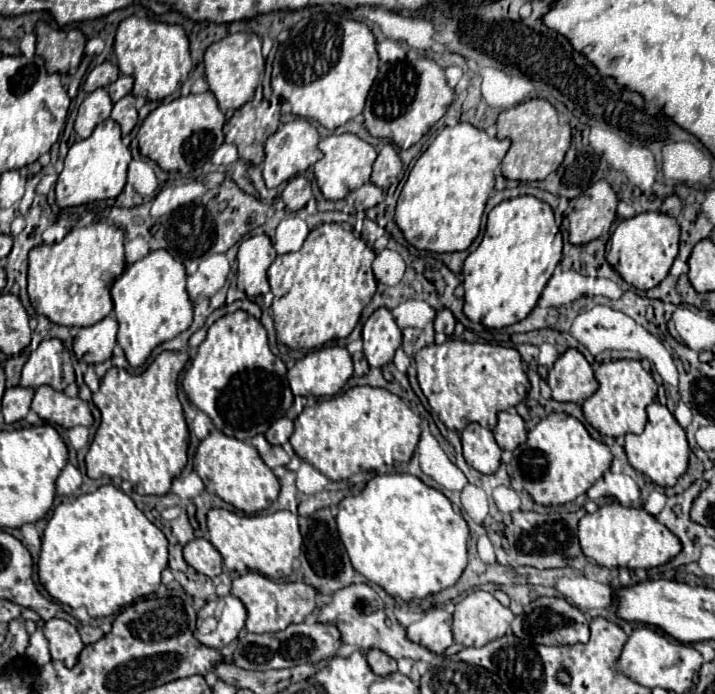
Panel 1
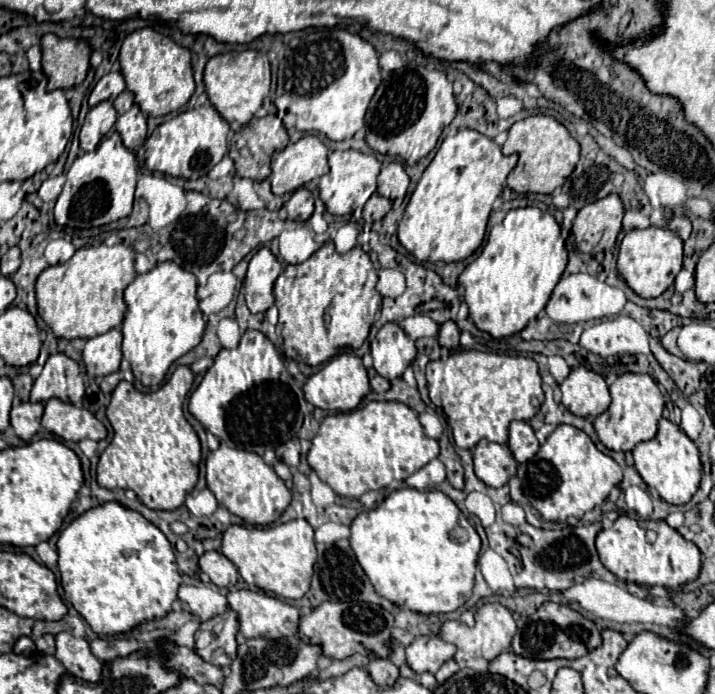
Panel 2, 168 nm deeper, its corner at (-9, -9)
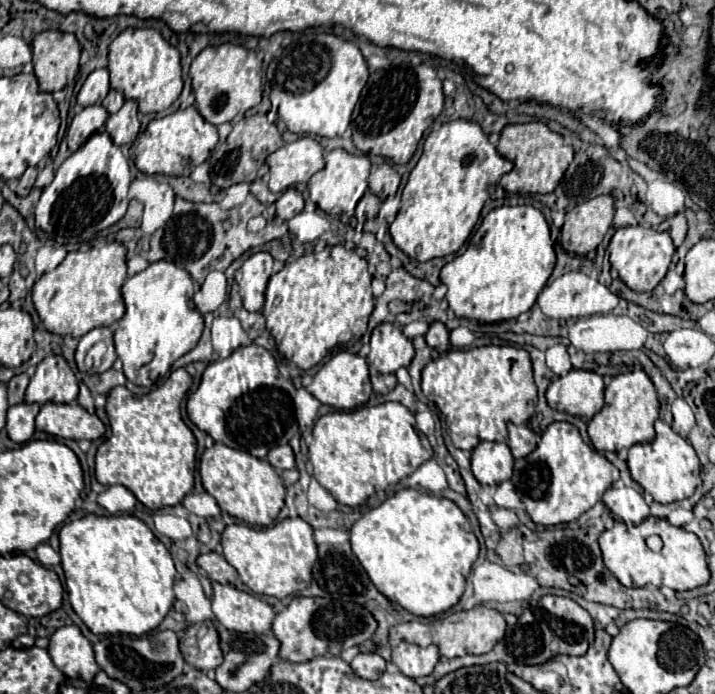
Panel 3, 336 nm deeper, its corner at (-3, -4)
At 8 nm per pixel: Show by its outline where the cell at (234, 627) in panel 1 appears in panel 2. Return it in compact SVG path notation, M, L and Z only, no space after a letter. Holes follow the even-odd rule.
M228 610L226 618L222 622L222 630L214 636L214 640L204 648L198 650L202 660L216 664L216 666L228 666L236 658L236 612Z

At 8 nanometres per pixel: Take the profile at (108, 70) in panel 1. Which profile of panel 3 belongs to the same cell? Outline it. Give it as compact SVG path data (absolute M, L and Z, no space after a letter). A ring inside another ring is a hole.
M96 69L88 75L86 83L82 85L80 93L78 93L78 105L86 107L86 105L96 105L102 103L104 97L110 91L110 75L108 69Z

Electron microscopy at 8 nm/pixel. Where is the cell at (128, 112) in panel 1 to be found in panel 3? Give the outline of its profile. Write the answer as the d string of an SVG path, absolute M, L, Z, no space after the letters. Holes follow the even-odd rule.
M134 99L126 101L118 113L108 117L106 131L110 133L110 137L116 145L130 145L140 131L138 103Z

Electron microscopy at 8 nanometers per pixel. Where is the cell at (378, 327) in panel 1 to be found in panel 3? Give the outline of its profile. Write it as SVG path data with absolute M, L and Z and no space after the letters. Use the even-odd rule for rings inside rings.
M380 323L372 331L368 365L380 373L396 373L400 367L408 367L414 357L412 341L402 335L402 329L394 323Z

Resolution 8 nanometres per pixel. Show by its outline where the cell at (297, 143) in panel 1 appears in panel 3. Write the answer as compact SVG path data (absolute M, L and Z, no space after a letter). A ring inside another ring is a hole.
M304 135L294 143L282 145L278 151L266 157L266 165L270 167L270 191L280 193L296 183L306 183L316 171L324 167L322 145Z

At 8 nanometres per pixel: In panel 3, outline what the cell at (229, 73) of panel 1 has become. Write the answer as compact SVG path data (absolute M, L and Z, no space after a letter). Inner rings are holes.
M224 43L220 47L206 47L190 65L192 89L196 95L196 109L212 123L220 125L232 121L238 113L244 113L262 99L262 67L254 51L240 45Z

